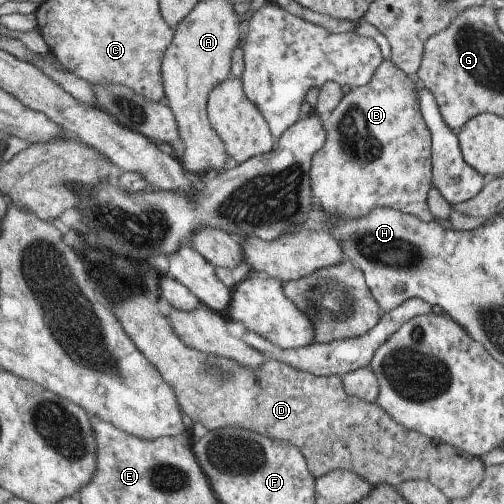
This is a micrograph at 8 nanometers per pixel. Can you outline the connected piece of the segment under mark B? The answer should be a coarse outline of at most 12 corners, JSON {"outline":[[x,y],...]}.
{"outline":[[387,58],[323,117],[324,213],[433,220],[430,132]]}

